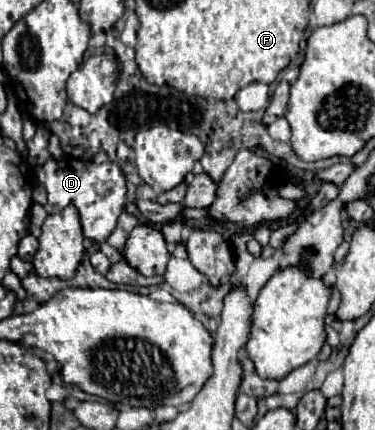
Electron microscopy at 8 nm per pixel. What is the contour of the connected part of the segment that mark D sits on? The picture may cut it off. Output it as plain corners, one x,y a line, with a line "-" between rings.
49,158
37,168
37,178
39,184
45,186
47,190
47,204
45,210
47,214
57,214
65,206
73,204
81,216
81,226
83,226
83,236
93,240
93,242
105,242
109,234
113,232
119,214
123,212
125,206
125,176
121,168
115,162
85,162
79,158
67,158
67,160
53,160

